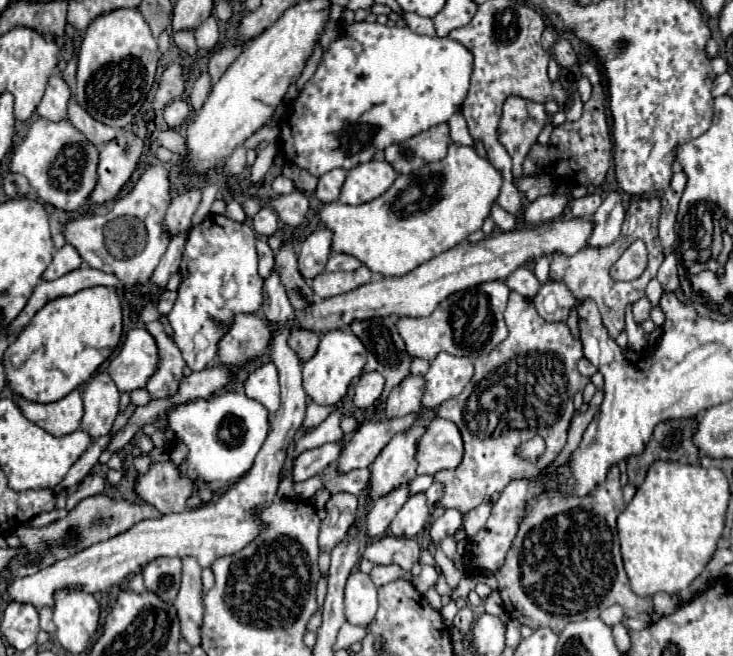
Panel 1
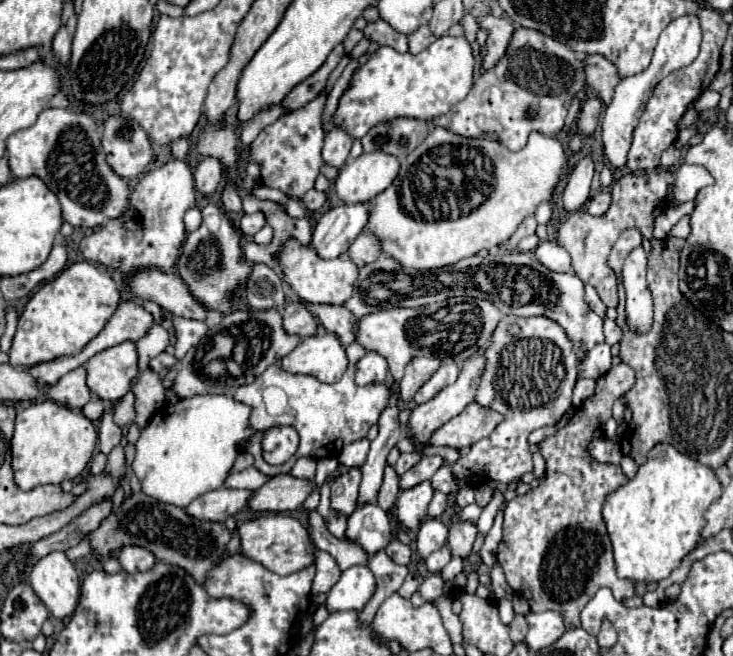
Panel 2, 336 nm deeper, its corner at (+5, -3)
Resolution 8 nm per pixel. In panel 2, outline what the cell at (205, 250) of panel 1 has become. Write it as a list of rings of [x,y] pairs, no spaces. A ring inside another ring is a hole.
[[[174,317],[172,319],[174,323],[174,329],[178,333],[176,337],[176,359],[180,361],[188,351],[190,347],[196,347],[200,343],[200,339],[208,333],[208,327],[204,321],[196,321],[196,319],[184,319],[184,317]]]

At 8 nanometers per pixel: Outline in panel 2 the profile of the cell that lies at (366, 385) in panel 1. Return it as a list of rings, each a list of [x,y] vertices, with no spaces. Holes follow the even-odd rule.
[[[368,351],[358,363],[356,363],[356,383],[358,385],[370,385],[370,383],[382,383],[386,379],[388,365],[386,359],[374,351]]]

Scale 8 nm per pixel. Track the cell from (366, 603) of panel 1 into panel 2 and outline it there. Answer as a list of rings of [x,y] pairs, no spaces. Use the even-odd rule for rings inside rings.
[[[366,565],[350,567],[342,571],[338,583],[330,589],[326,607],[328,611],[348,611],[348,609],[362,611],[364,605],[370,601],[374,589],[376,581]]]

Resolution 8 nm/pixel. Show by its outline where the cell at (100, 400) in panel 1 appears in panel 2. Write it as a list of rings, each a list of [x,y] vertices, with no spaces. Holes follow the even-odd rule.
[[[78,367],[74,371],[66,373],[54,385],[48,387],[46,395],[52,401],[62,403],[66,407],[82,409],[82,405],[86,405],[90,401],[90,389],[86,387],[86,369]]]

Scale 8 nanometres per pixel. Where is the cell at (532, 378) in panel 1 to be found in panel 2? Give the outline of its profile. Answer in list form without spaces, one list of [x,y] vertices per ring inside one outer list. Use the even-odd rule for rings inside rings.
[[[504,317],[498,325],[498,329],[492,335],[492,341],[486,349],[486,371],[482,375],[476,401],[484,407],[490,407],[504,415],[504,421],[498,423],[498,427],[486,437],[480,439],[470,447],[466,455],[460,457],[458,463],[452,465],[454,473],[462,479],[468,479],[472,487],[478,483],[472,483],[472,475],[476,479],[494,479],[496,483],[508,485],[516,479],[520,479],[524,473],[532,471],[532,455],[528,451],[528,435],[538,429],[556,423],[572,405],[572,389],[578,379],[578,357],[574,353],[574,343],[568,339],[566,331],[548,317]],[[508,325],[518,325],[520,333],[510,335]]]

